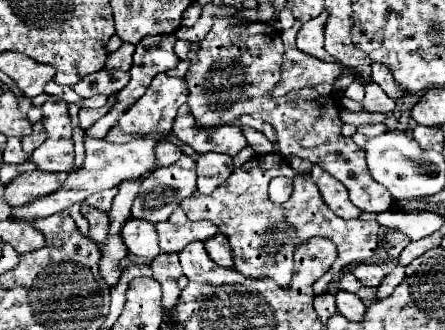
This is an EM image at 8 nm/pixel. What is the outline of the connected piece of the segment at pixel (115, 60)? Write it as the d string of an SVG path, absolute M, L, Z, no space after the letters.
M122 44L116 52L108 54L104 68L110 68L110 70L116 70L116 68L128 70L132 66L132 54L134 54L134 46L132 44Z

